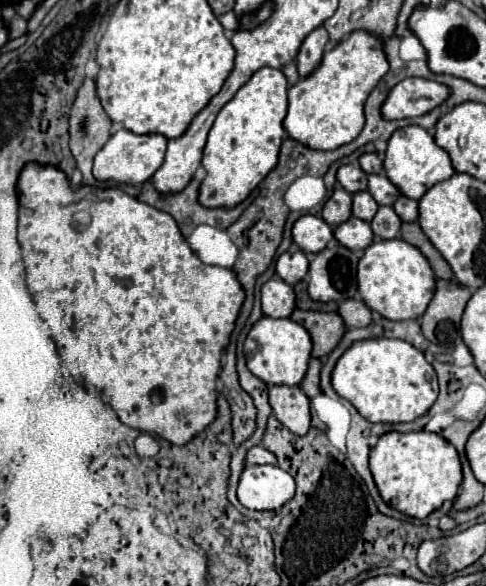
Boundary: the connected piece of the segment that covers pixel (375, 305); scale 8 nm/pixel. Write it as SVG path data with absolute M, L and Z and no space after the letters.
M375 239L361 257L359 269L357 269L357 283L359 293L365 299L367 307L371 311L377 311L385 319L403 321L403 319L419 319L427 311L427 305L431 303L435 295L435 273L427 261L427 257L407 243L405 239Z

